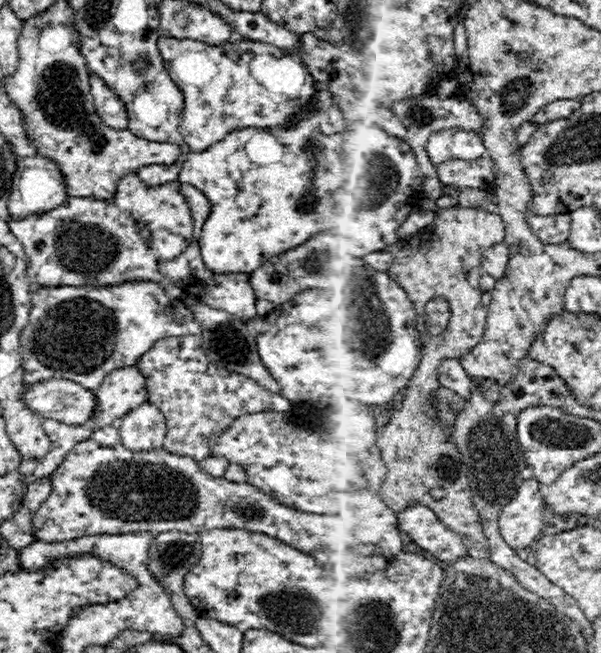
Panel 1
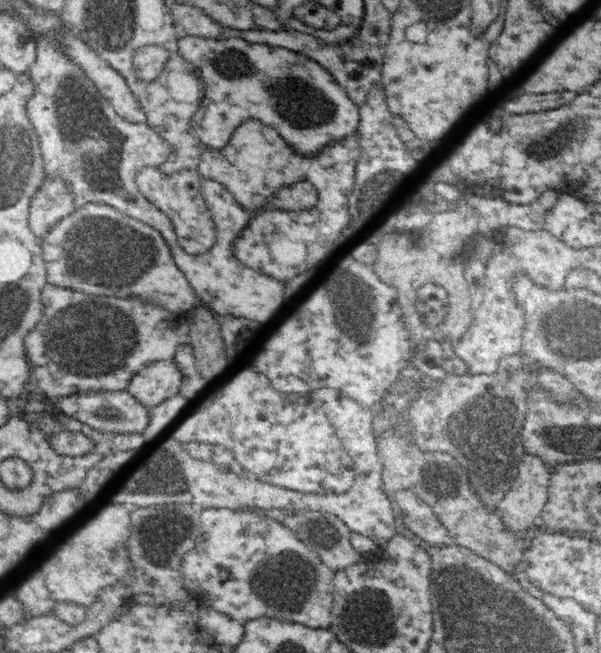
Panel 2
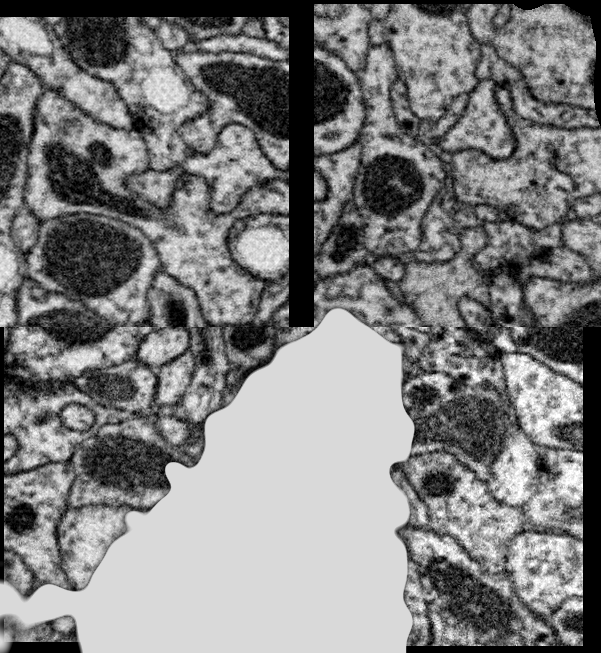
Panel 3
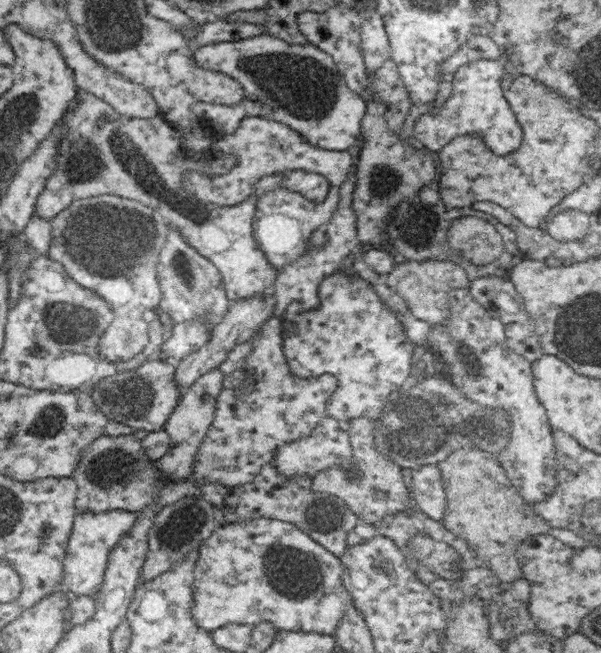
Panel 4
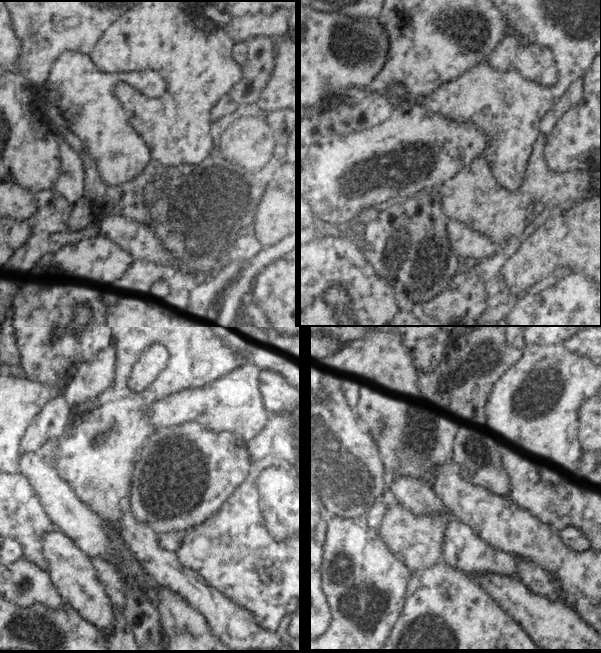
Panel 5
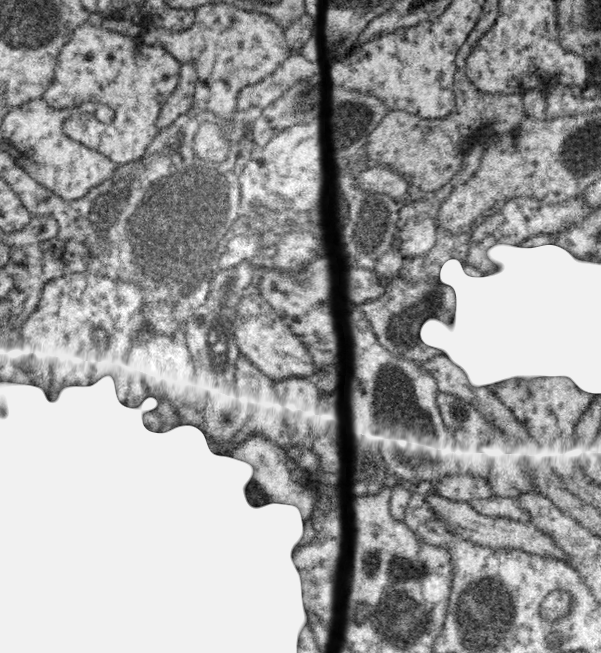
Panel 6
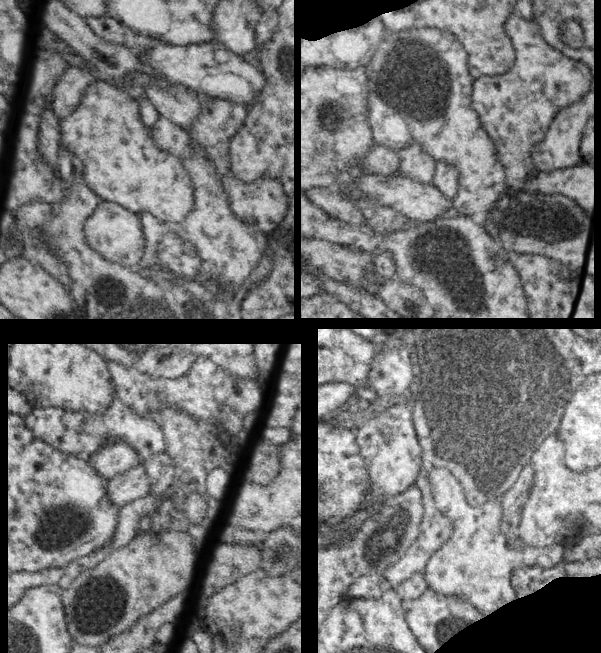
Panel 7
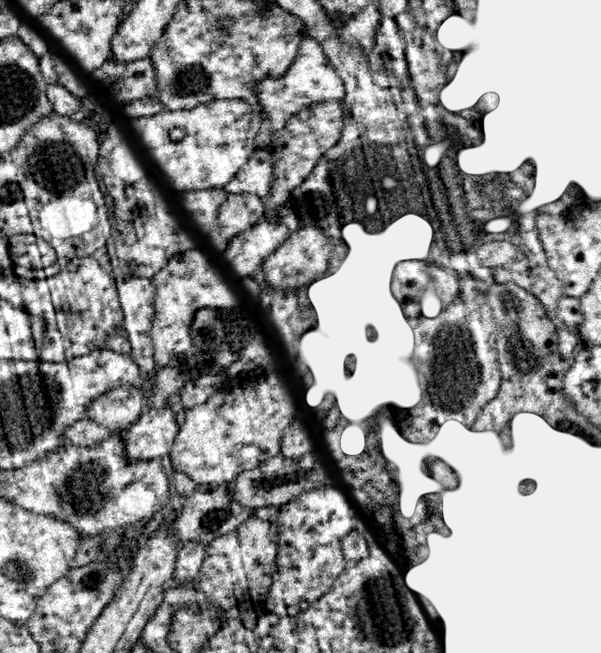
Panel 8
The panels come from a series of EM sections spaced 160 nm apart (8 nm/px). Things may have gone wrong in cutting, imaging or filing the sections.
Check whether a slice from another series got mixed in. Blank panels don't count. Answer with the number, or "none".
none

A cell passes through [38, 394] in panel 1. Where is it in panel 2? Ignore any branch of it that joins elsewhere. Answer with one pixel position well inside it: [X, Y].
[120, 412]

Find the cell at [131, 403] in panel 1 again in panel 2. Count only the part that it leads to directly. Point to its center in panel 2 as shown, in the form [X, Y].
[156, 383]

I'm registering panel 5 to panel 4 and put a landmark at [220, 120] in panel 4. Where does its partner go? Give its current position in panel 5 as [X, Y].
[84, 345]

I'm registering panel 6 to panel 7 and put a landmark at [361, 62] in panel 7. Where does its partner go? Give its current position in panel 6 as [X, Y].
[442, 647]

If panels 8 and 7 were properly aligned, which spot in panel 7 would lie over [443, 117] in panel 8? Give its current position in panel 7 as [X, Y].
[567, 393]

